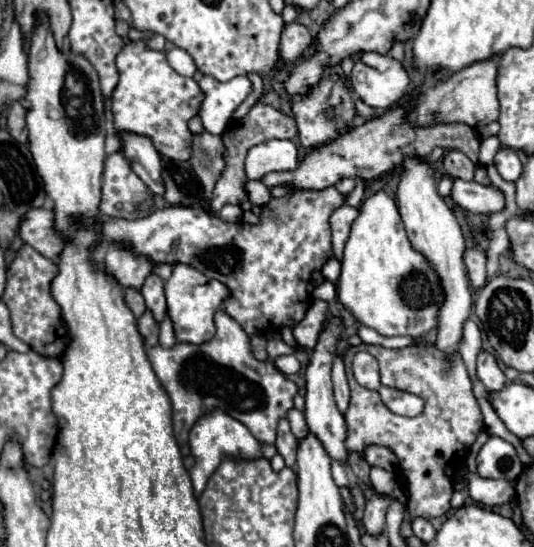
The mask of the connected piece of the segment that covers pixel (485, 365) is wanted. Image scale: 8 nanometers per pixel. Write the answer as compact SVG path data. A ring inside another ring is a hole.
M481 349L477 355L477 375L483 381L487 391L499 391L507 383L503 371L497 365L495 355L485 349Z

